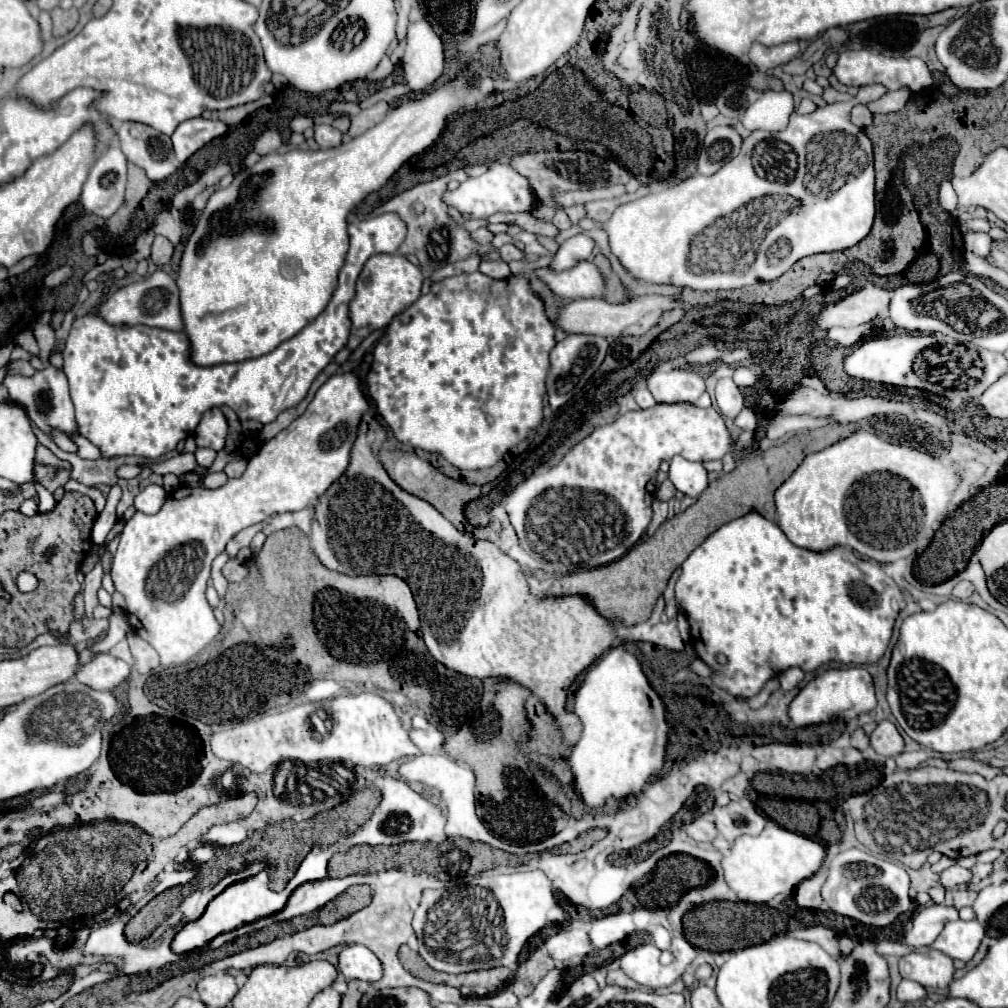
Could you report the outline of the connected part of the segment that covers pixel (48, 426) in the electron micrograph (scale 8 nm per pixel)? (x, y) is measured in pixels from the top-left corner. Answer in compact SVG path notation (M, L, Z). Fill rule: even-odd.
M47 365L45 369L37 371L33 377L23 377L23 375L13 375L7 373L3 379L3 385L9 391L9 397L25 407L29 413L31 421L43 431L51 433L53 429L59 429L65 435L77 433L77 423L75 423L75 411L73 411L73 401L69 397L69 387L67 387L67 377L61 369Z

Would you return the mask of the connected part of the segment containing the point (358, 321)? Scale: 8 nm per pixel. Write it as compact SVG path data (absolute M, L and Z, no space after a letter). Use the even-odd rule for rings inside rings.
M373 255L365 263L357 287L355 297L349 303L349 319L351 319L351 335L349 335L349 349L355 349L367 335L371 335L377 329L387 327L393 317L403 313L411 303L415 303L421 297L421 285L423 285L423 273L419 267L409 263L403 255Z

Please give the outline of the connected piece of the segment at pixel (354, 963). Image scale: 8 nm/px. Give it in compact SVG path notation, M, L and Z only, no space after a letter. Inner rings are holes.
M347 945L339 953L337 969L345 979L361 979L361 981L379 981L383 975L383 967L379 959L365 945Z

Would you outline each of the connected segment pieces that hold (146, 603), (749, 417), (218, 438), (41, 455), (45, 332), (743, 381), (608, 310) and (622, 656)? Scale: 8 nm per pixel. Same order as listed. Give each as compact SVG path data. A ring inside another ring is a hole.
M339 373L333 375L309 403L307 411L295 419L287 429L283 429L277 437L267 441L259 453L249 457L249 465L239 479L229 479L219 489L191 489L187 497L177 499L171 495L159 513L145 515L135 513L123 527L119 535L119 547L113 557L111 577L115 589L123 593L127 601L127 615L135 631L149 641L161 657L163 667L183 665L191 661L201 649L221 645L224 638L220 633L221 625L217 623L213 609L205 599L205 587L209 581L211 561L225 549L227 541L233 539L241 529L259 523L275 513L301 511L307 505L315 503L329 487L335 483L349 465L349 451L357 437L359 421L363 413L369 411L369 401L361 389L361 381L355 373Z
M745 407L735 419L735 425L746 431L754 431L757 428L756 412L748 407Z
M217 407L209 409L203 415L193 433L197 447L211 447L215 451L221 451L225 447L225 435L227 435L227 419Z
M37 445L37 457L35 457L35 461L41 463L41 465L53 465L53 467L61 467L61 469L67 469L69 471L69 463L63 461L63 459L59 459L59 457L55 457L43 445Z
M43 313L43 315L39 317L39 321L35 323L35 337L37 337L39 347L41 347L39 359L41 359L43 363L49 363L49 353L51 353L51 349L53 349L53 345L55 345L55 331L51 329L49 321L51 321L51 313Z
M737 367L733 381L737 387L749 387L749 385L757 385L761 381L761 371L759 367Z
M651 295L651 297L631 297L623 303L611 305L603 299L577 299L559 309L557 321L553 325L557 329L563 329L565 333L585 333L585 335L601 335L607 339L623 337L623 335L643 335L647 333L663 315L663 311L683 307L683 301L675 297L661 297L661 295Z
M613 647L613 649L609 649L597 663L593 663L593 667L587 669L585 679L583 679L581 687L577 689L577 693L575 693L575 715L577 715L577 717L581 719L581 723L583 723L583 733L581 733L581 739L579 739L579 743L573 747L573 753L569 755L567 761L569 761L569 765L571 765L571 769L573 769L573 775L575 775L575 791L583 797L583 801L585 801L589 807L601 807L601 805L605 805L605 801L607 801L609 795L621 799L621 797L639 793L639 791L643 789L643 785L649 781L649 777L651 777L651 775L657 775L657 773L663 769L663 763L665 763L665 745L667 745L667 735L669 735L669 721L667 721L667 717L665 717L665 707L663 707L659 695L657 695L657 693L653 691L653 687L649 685L647 677L643 675L641 665L637 663L635 655L627 653L623 647Z

